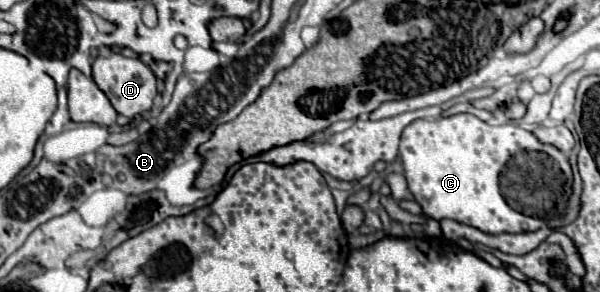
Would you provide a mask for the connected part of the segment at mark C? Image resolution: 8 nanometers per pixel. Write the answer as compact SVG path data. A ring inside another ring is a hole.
M467 113L439 117L435 121L417 119L403 131L399 155L409 191L421 205L425 219L453 219L489 235L529 231L527 217L545 219L553 213L563 213L571 195L573 173L567 157L559 149L539 143L533 133L511 123L493 127Z

